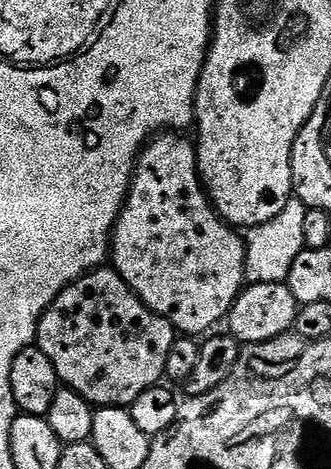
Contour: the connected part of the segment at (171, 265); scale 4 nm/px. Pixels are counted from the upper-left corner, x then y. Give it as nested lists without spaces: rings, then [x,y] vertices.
[[[163,131],[158,135],[152,136],[151,140],[147,142],[146,145],[143,146],[143,152],[139,154],[139,159],[135,163],[135,173],[131,176],[131,190],[127,193],[127,202],[124,203],[122,211],[119,212],[119,218],[117,219],[117,223],[115,224],[114,231],[111,232],[111,252],[109,254],[110,264],[113,266],[116,273],[121,275],[121,279],[125,279],[125,283],[134,291],[136,295],[141,299],[141,303],[145,303],[145,307],[149,307],[149,311],[153,311],[157,315],[161,315],[164,317],[169,324],[174,327],[176,331],[183,335],[200,335],[199,333],[206,334],[208,331],[206,329],[211,329],[215,324],[222,322],[224,318],[226,318],[227,314],[231,312],[231,308],[233,307],[233,303],[239,298],[240,293],[243,292],[245,288],[245,278],[243,276],[243,272],[245,271],[245,251],[247,250],[244,238],[241,236],[240,230],[230,226],[224,221],[223,216],[215,210],[215,204],[211,202],[210,197],[207,195],[207,190],[200,178],[199,175],[199,163],[197,160],[197,149],[193,144],[192,138],[191,141],[187,137],[183,137],[187,135],[180,135],[175,131]]]

